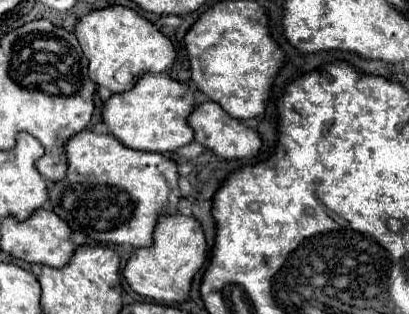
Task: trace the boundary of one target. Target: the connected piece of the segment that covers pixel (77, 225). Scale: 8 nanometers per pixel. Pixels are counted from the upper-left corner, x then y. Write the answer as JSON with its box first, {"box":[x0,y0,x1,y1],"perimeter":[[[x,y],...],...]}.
{"box":[47,129,181,247],"perimeter":[[[89,129],[77,133],[67,141],[65,155],[67,177],[63,181],[55,181],[49,187],[47,207],[63,221],[67,221],[73,231],[85,233],[95,243],[147,247],[153,241],[153,227],[159,213],[177,213],[177,201],[181,193],[177,187],[177,165],[171,159],[165,159],[159,153],[129,149],[109,133],[93,133]]]}

